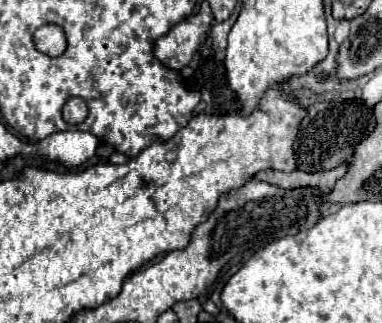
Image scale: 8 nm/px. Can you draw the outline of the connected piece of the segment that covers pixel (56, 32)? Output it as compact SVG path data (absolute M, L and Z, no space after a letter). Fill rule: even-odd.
M41 26L35 34L33 34L33 44L41 54L47 54L51 58L59 56L59 48L65 48L65 34L59 26Z

